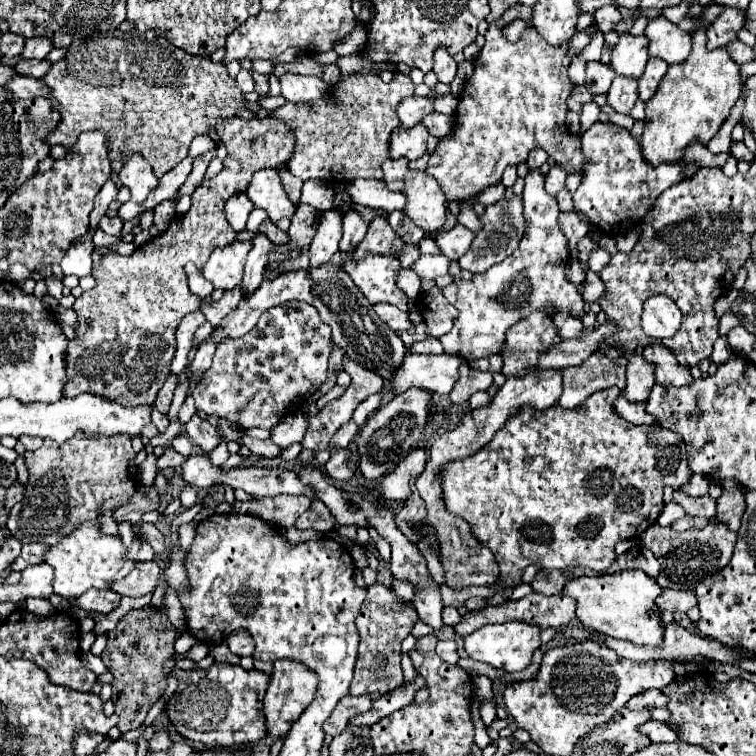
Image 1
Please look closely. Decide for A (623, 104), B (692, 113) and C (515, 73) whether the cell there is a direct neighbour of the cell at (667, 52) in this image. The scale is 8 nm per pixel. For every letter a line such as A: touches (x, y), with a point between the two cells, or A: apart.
A: apart
B: touches (688, 53)
C: apart

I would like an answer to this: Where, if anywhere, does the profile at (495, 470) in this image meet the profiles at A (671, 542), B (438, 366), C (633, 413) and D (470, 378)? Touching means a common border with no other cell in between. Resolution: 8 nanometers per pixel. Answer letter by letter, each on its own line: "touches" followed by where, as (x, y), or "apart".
A: touches (646, 529)
B: apart
C: touches (626, 419)
D: apart

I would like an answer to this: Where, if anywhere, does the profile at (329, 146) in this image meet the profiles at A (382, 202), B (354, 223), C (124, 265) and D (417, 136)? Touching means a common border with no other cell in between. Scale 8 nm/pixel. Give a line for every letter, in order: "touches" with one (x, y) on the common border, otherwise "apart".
A: touches (364, 178)
B: apart
C: touches (289, 129)
D: touches (389, 141)

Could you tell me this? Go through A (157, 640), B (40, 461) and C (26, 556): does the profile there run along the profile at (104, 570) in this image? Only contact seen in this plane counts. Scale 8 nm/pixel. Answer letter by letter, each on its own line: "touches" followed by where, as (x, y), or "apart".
A: apart
B: touches (78, 526)
C: touches (44, 553)

